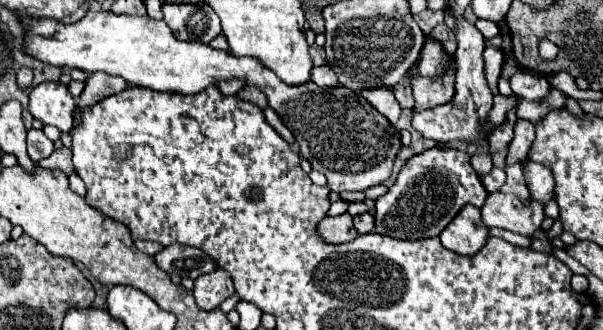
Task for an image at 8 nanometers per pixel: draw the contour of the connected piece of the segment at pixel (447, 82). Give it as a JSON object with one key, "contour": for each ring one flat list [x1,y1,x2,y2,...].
{"contour":[[450,56,450,68,440,76,440,78,426,78,416,72,416,66,410,68,412,74,412,90,414,90,414,100,416,112,448,104,454,98,454,70,452,70,454,58]]}

